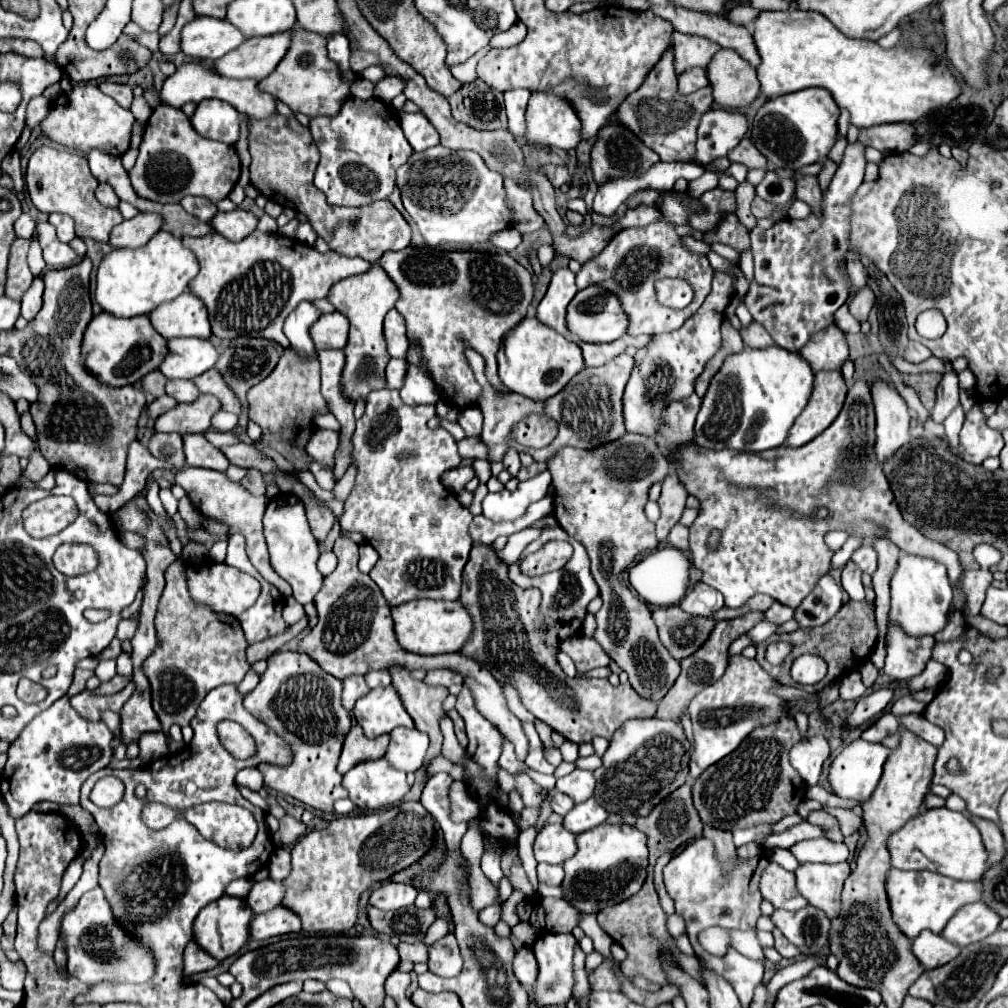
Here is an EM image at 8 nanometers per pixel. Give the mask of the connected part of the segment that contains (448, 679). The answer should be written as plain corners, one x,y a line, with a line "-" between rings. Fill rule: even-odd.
431,670
425,674
423,682
427,682
429,686
445,686
449,688
451,684
463,684
463,678
451,670

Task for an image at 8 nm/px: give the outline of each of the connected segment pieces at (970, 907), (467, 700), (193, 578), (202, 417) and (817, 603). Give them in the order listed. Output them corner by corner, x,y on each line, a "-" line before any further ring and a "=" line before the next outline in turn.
973,902
961,908
949,924
943,928
941,936
945,940
951,940
953,944
959,944
961,948
973,942
979,942
993,934
999,928
1001,916
991,912
983,902
=
463,686
463,692
457,696
455,708
463,716
467,726
467,736
469,736
467,756
477,764
481,764
491,778
497,778
497,760
501,754
499,730
479,714
467,686
=
199,560
199,562
187,564
187,588
189,588
191,600
195,600
195,604
207,604
213,612
233,614
233,616
239,616
241,612
251,608
261,592
261,586
253,576
249,576
229,564
217,564
211,560
=
199,396
189,404
177,404
169,412
161,414
155,420
155,432
179,432
179,434
195,434
209,430
209,418
217,412
219,400
213,396
=
825,574
817,582
813,592
797,606
795,620
801,624
801,628
821,626
837,614
837,610
843,604
841,598
843,598
841,588
837,586
837,582
833,580
831,574

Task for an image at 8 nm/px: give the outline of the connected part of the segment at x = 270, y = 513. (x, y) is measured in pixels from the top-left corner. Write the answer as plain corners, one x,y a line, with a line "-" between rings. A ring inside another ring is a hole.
291,494
271,498
269,504
267,504
263,526
265,526
265,540
267,540
267,546
269,546
273,570
283,580
287,580
291,584
293,596
295,596
297,602
301,602
301,604
313,602
315,594
319,592
319,588
323,584
323,576
317,570
319,546
317,546
315,536
309,530
303,502
297,496
291,496

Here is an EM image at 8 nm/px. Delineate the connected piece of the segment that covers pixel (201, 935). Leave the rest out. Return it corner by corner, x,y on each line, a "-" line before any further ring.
221,896
219,900
213,900
211,904
207,904
207,908
203,908
203,912
199,912
199,916
195,918
195,924
193,924
195,938
193,940
203,950
207,950
207,954
211,954
215,960
225,960
233,954
237,954
241,950
241,946
249,940
251,918
253,918
253,912
251,912
251,908
247,908
245,900

